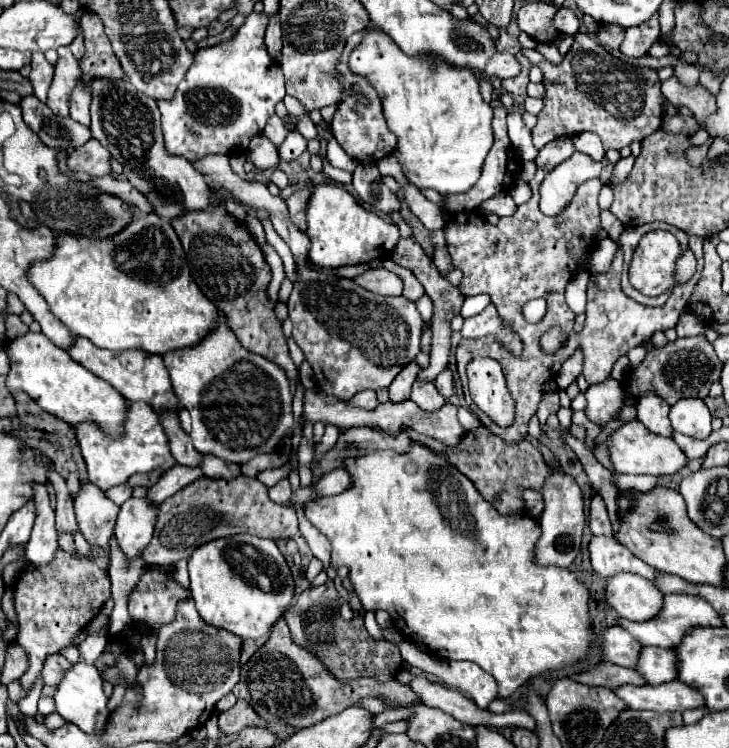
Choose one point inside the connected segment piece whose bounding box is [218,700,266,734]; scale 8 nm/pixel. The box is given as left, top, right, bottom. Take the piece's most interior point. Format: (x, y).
(240, 715)

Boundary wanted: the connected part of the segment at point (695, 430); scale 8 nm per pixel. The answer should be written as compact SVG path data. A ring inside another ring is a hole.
M682 398L670 408L670 422L674 430L698 440L706 440L710 436L710 420L712 416L708 406L698 398Z

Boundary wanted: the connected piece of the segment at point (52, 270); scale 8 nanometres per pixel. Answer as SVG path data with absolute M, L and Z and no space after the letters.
M154 212L134 218L126 228L122 228L118 234L110 236L110 238L88 238L88 236L76 236L76 234L56 234L56 248L54 254L50 256L50 260L42 260L42 262L34 262L28 268L28 282L34 284L34 288L44 296L44 300L50 306L50 312L76 336L84 336L90 338L96 346L100 348L108 348L108 350L128 350L128 348L140 348L146 350L150 354L164 354L170 350L178 350L178 348L186 348L186 346L194 346L198 340L202 340L208 330L214 324L214 318L220 314L216 310L216 306L202 296L202 292L198 290L196 282L190 276L190 268L186 262L186 254L182 250L182 244L172 228L170 222L166 222L166 218L158 218Z

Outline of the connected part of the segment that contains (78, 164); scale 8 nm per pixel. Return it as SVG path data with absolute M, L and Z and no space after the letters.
M90 138L68 156L68 168L90 176L106 176L110 174L110 152L102 148L96 138Z

